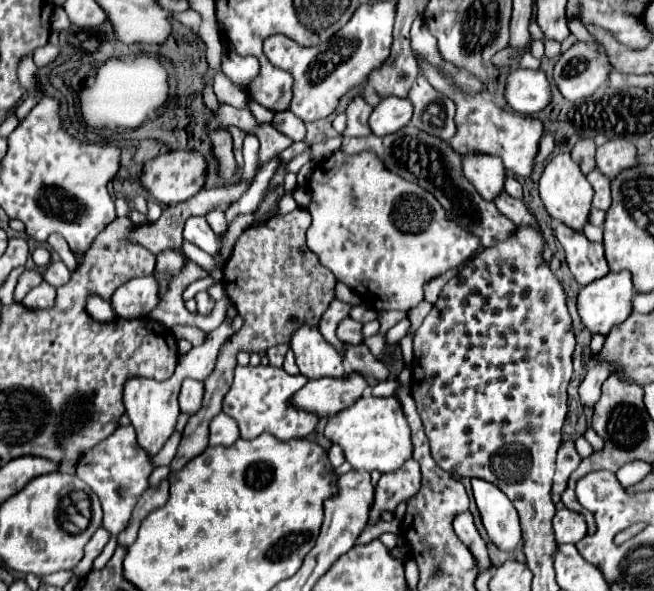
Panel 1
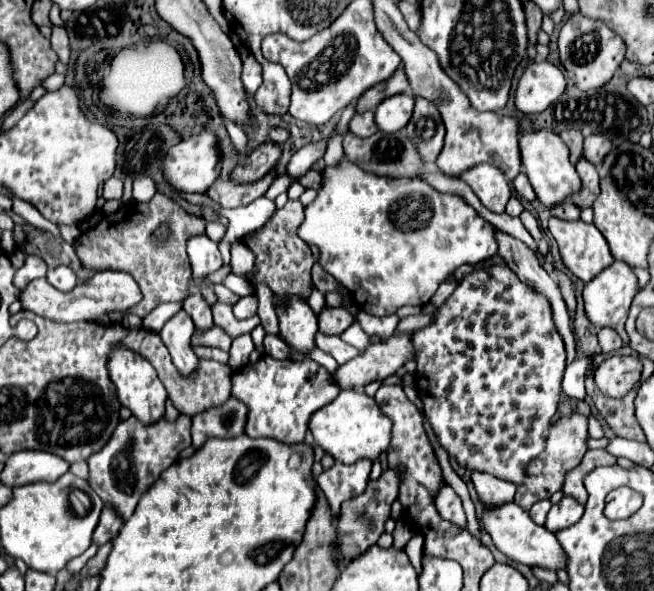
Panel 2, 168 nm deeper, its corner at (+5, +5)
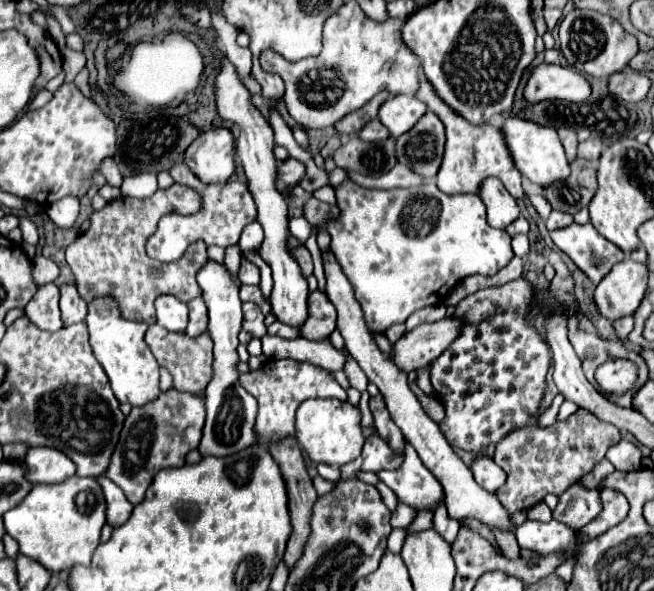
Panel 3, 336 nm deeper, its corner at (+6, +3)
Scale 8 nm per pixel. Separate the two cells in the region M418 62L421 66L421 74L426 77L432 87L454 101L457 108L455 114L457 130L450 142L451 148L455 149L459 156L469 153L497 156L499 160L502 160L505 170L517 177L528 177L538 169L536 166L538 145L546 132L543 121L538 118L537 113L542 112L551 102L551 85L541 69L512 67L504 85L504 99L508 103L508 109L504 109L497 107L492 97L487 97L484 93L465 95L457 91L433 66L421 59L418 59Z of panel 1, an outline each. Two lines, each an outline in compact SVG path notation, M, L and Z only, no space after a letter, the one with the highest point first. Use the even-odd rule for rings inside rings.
M418 59L418 62L421 66L421 74L426 77L432 87L454 101L457 108L455 114L457 130L455 137L450 142L451 148L455 149L459 156L465 156L469 153L497 156L499 160L502 160L505 170L517 177L528 177L538 169L536 166L538 145L540 145L540 140L546 132L543 121L537 115L522 116L510 111L510 109L497 107L492 101L492 97L487 97L484 93L465 95L457 91L449 80L442 77L433 66L421 59Z
M512 67L504 85L504 99L510 111L535 116L551 102L551 85L541 69Z

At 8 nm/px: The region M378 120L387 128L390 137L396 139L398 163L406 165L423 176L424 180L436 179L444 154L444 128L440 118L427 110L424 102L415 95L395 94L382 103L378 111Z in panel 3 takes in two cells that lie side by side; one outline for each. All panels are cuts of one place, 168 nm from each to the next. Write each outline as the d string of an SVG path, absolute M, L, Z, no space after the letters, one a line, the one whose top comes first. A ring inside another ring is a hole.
M395 94L382 103L377 119L387 128L390 137L398 139L413 128L425 112L427 107L415 95Z
M427 110L413 128L396 139L398 163L406 165L416 172L416 175L423 176L424 180L436 179L445 149L444 128L440 118L434 112Z

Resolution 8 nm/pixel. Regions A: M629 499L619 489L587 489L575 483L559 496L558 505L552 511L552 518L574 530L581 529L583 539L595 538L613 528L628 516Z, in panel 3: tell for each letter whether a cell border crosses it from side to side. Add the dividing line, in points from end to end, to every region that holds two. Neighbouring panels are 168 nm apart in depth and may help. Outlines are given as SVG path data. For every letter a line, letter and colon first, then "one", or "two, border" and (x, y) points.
A: two, border (600, 490), (599, 498), (602, 507), (599, 513), (581, 529)

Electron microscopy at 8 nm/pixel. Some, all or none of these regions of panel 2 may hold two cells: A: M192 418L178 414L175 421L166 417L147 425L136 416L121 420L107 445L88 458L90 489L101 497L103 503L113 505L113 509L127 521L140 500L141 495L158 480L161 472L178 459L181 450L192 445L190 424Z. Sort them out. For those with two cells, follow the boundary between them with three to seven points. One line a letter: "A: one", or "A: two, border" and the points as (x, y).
A: one

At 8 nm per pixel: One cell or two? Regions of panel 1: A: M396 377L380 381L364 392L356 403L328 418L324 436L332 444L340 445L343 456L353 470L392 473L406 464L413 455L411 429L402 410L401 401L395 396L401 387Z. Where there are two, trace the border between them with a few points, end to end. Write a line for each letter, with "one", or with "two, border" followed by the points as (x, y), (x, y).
A: two, border (369, 390), (376, 396), (394, 395)

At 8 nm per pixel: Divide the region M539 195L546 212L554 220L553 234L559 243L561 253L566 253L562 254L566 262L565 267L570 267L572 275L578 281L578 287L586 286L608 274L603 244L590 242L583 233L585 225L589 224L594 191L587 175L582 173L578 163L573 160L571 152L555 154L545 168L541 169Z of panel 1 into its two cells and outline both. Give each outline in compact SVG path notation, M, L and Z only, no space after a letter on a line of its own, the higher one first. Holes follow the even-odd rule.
M571 152L555 154L545 168L541 169L539 195L546 212L554 221L564 223L578 233L583 232L585 225L589 224L594 191L587 175L582 173L578 163L573 160Z
M557 221L553 222L553 234L561 253L566 253L562 254L566 262L565 267L570 267L572 275L578 281L578 287L586 286L608 274L609 268L601 242L590 242L583 232L578 233L577 230Z

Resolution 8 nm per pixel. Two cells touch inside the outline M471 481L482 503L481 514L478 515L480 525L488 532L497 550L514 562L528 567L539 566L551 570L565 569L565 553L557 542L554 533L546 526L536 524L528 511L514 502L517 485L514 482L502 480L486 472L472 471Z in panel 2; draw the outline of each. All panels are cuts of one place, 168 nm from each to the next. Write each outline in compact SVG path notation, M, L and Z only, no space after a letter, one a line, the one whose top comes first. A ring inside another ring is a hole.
M472 471L471 481L482 505L497 507L514 501L517 485L486 472Z
M514 501L500 504L497 507L482 505L481 514L478 517L480 525L488 532L497 550L500 550L510 560L528 567L565 569L565 553L554 533L547 530L546 526L536 524L529 516L528 511L522 509Z

